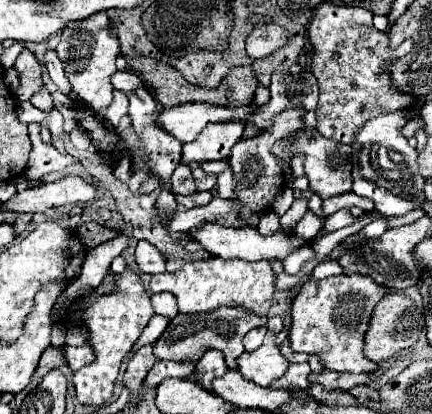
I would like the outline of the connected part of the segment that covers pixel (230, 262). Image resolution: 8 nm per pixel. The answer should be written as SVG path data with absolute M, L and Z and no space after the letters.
M210 257L202 261L190 261L174 273L152 275L150 291L170 291L178 297L180 313L210 313L218 307L242 307L258 317L268 315L274 297L274 273L270 263L250 263L244 259L220 259Z

